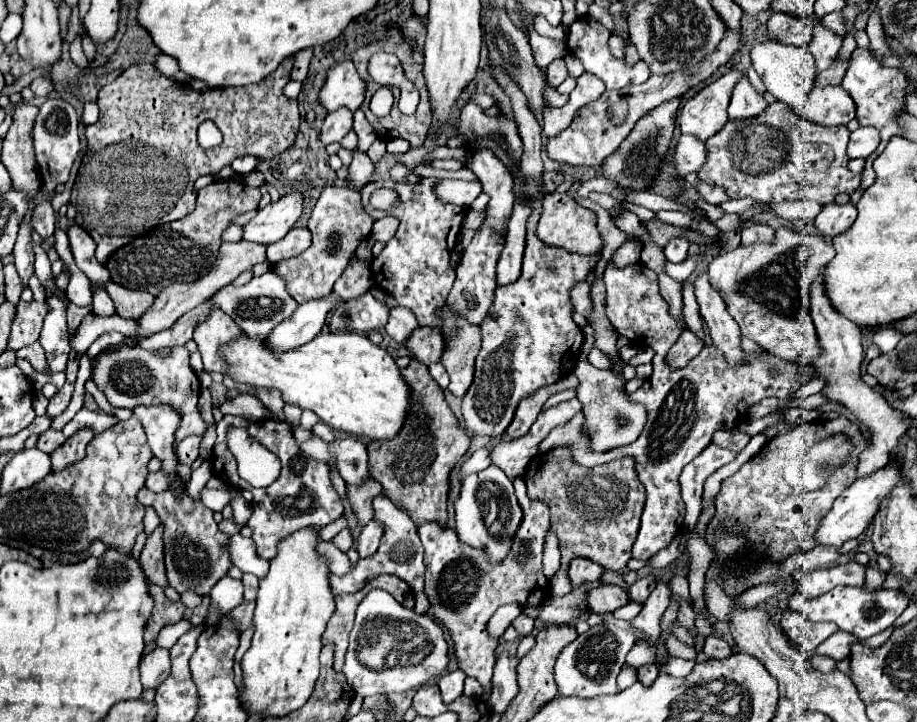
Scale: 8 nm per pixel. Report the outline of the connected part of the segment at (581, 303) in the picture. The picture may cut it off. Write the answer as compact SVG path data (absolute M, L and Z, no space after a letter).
M579 283L571 291L571 299L573 299L575 311L581 313L585 319L589 319L589 315L593 313L593 301L591 301L591 295L589 295L589 285L587 283Z

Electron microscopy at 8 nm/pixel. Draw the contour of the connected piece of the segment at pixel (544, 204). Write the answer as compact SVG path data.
M545 193L541 201L541 217L537 221L537 237L555 247L563 247L567 251L575 251L581 255L593 255L603 249L603 239L595 227L597 217L591 209L581 207L571 195L567 193Z

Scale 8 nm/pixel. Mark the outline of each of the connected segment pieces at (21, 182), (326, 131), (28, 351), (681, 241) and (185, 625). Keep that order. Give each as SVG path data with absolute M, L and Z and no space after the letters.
M23 103L15 109L13 125L3 139L3 155L1 161L7 167L13 189L25 191L29 197L35 195L37 187L41 185L37 173L37 159L33 151L33 127L39 109L35 105Z
M341 107L341 109L333 111L333 113L329 113L325 117L325 123L323 123L323 129L321 129L323 145L341 141L349 133L351 127L353 127L353 111L351 109Z
M35 341L31 345L25 345L23 349L19 349L17 357L23 357L23 359L31 361L31 365L35 367L35 371L49 373L49 367L47 367L47 361L45 361L45 353L43 353L43 347L41 347L39 341Z
M673 237L665 245L665 257L671 263L681 263L687 257L687 249L689 249L689 241L685 237Z
M182 619L181 621L165 626L157 637L157 647L171 649L182 634L188 632L194 625L189 621Z

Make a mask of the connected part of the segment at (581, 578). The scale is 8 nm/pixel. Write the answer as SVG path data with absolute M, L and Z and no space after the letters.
M575 557L569 565L569 579L575 585L597 581L601 577L601 573L603 573L603 567L597 561L587 559L587 557Z

